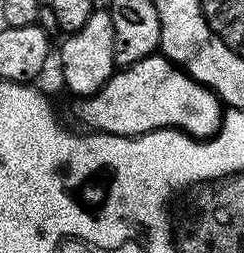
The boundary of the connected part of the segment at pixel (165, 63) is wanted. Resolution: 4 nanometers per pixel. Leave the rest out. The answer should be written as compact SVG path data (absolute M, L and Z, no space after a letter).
M158 53L149 55L130 67L114 70L113 75L95 94L82 98L81 119L86 128L106 135L146 135L149 131L176 129L195 139L209 139L217 134L223 118L223 104L216 93L209 87L193 80L186 71L182 71L176 63Z

